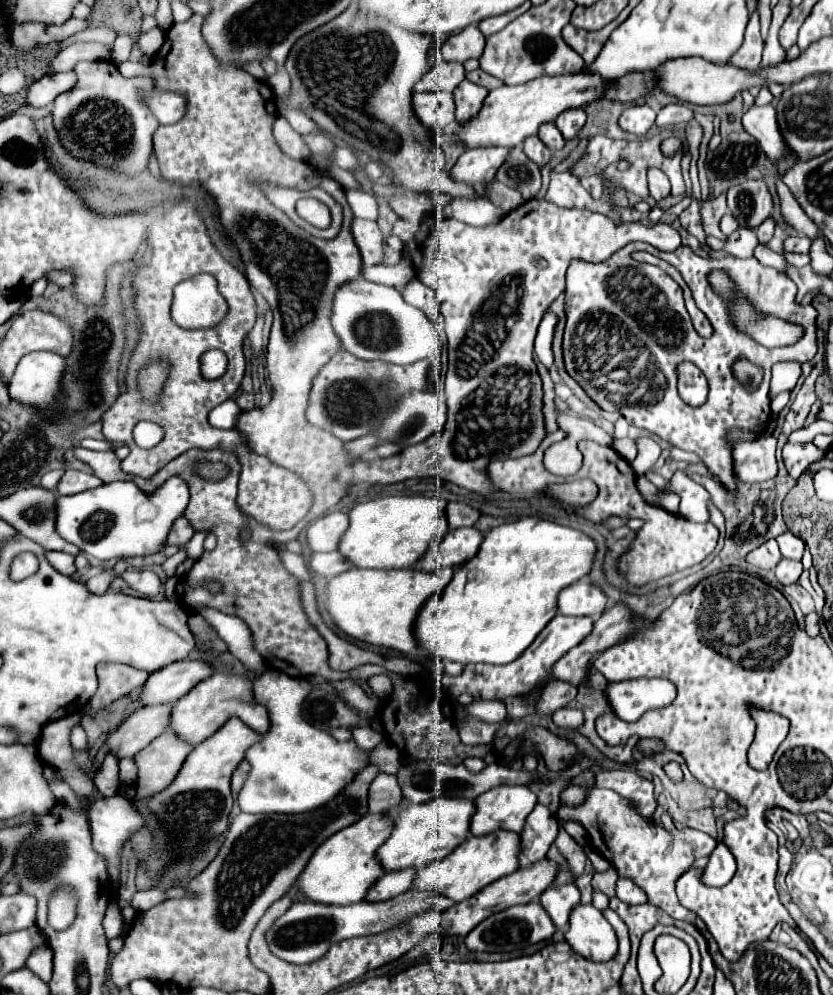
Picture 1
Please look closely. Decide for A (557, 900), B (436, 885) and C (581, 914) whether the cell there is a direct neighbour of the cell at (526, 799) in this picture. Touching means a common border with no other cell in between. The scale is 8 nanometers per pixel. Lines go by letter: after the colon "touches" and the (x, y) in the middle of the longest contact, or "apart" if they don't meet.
A: apart
B: touches (495, 830)
C: apart

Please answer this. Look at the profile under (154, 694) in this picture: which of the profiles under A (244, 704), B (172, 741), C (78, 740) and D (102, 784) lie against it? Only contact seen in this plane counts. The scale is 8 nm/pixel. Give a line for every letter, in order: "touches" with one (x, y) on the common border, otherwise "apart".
A: touches (194, 686)
B: apart
C: apart
D: apart

